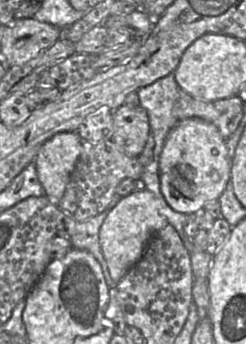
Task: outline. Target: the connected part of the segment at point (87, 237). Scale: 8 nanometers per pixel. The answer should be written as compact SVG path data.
M115 194L103 212L84 221L77 222L74 235L70 238L73 248L88 251L98 261L109 290L110 288L116 287L116 283L110 277L101 251L99 243L99 230L109 211L121 198L122 196Z

